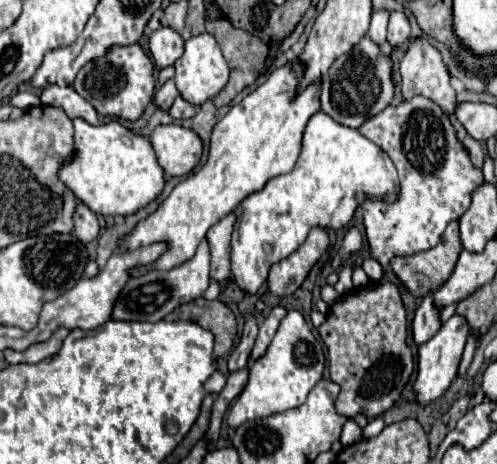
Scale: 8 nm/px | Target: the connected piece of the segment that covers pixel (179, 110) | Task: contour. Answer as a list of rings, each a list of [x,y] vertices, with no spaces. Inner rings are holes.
[[[178,96],[176,100],[174,100],[174,104],[172,104],[172,108],[170,108],[170,116],[172,118],[192,118],[196,114],[196,108],[190,104],[190,102],[186,102],[182,96]]]

